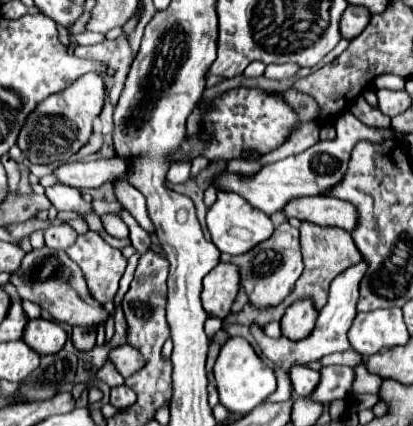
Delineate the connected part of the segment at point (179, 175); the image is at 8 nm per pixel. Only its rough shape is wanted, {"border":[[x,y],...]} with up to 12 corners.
{"border":[[179,162],[167,172],[169,184],[183,184],[189,180],[191,162]]}

